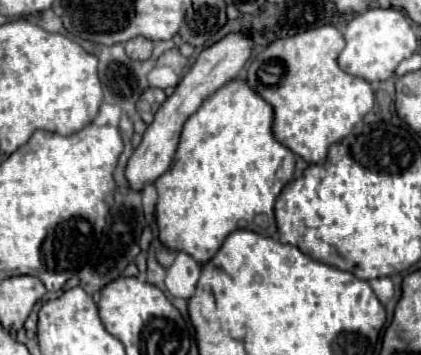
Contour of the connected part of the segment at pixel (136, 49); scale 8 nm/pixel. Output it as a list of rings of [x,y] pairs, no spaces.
[[[134,37],[134,39],[130,39],[124,47],[126,47],[126,55],[128,55],[130,59],[144,61],[144,59],[148,59],[148,57],[152,55],[154,43],[152,43],[150,39],[146,39],[146,37]]]

